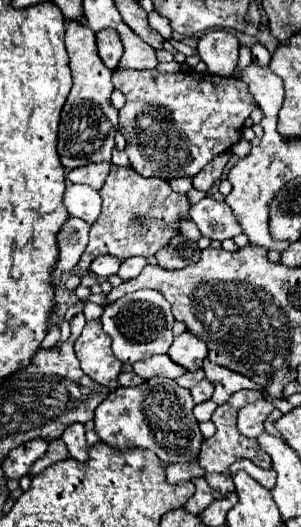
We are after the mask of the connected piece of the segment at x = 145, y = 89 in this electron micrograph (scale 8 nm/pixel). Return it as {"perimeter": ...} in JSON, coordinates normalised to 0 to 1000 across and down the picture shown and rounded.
{"perimeter":[[[375,133],[375,159],[422,186],[422,197],[395,209],[395,247],[415,254],[422,266],[415,288],[435,315],[488,338],[641,338],[681,319],[688,307],[701,307],[728,288],[761,285],[801,262],[807,231],[854,201],[847,190],[834,190],[834,178],[807,152],[661,137],[528,140],[522,133]]]}

